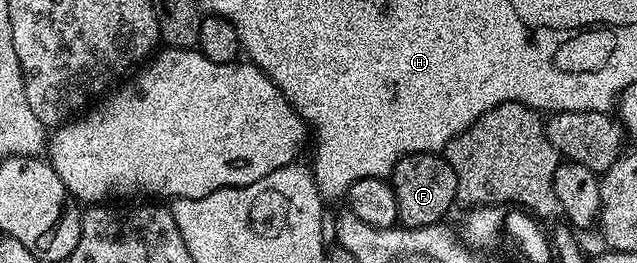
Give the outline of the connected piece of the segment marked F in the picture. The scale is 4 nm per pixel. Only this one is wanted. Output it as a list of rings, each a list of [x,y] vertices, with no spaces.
[[[439,153],[407,154],[399,158],[390,175],[394,200],[398,200],[399,225],[412,229],[435,226],[445,221],[448,209],[457,205],[460,189],[454,168]]]

